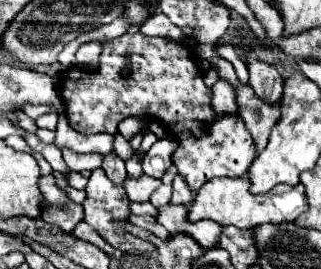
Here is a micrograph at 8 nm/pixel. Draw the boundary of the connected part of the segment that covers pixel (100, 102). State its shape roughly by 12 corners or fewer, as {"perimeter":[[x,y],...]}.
{"perimeter":[[140,32],[62,74],[72,128],[118,132],[148,114],[178,138],[192,192],[246,176],[236,114],[214,120],[190,50]]}

